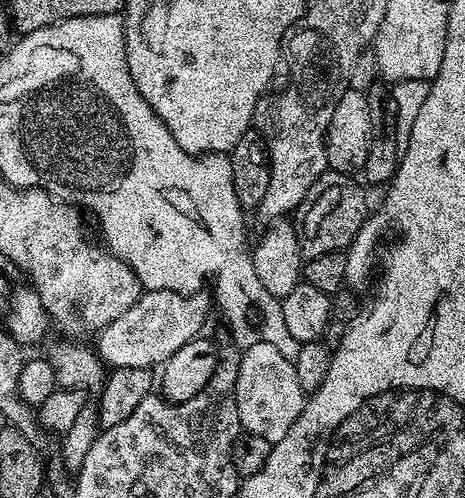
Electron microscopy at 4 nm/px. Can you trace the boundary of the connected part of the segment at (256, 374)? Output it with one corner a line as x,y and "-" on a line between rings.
251,344
240,351
241,363
239,364
239,376
235,384
235,409
239,412
241,429
246,434
263,436
268,442
278,442
291,432
291,424
299,420
299,412
305,407
307,392
299,384
299,376
295,376
293,359
283,356
275,344

